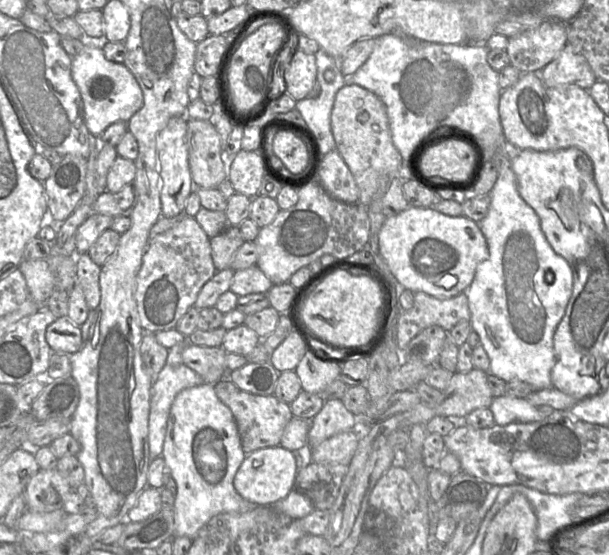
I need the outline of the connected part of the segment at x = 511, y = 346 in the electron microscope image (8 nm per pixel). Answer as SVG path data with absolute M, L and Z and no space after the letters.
M510 160L500 161L499 175L489 197L487 215L476 222L487 241L489 256L479 264L472 283L465 291L471 328L478 334L489 357L489 373L505 382L519 380L534 389L551 388L551 370L555 365L553 337L573 292L572 269L552 249L541 230L538 215L520 196Z

